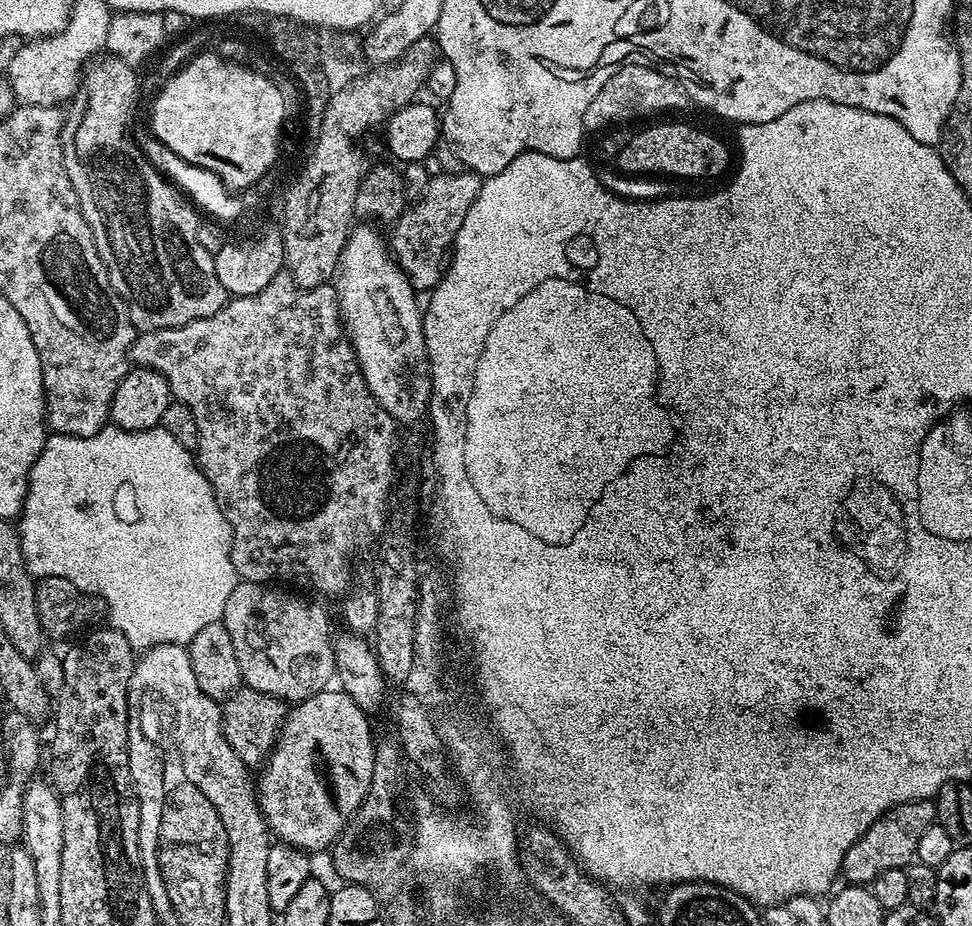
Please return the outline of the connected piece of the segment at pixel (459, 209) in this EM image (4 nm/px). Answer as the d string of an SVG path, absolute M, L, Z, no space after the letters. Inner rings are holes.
M467 170L459 171L444 172L441 176L433 175L423 192L405 207L404 212L391 225L390 251L401 270L408 276L412 287L417 290L423 290L423 288L431 290L444 277L444 270L450 263L452 246L456 242L456 235L466 218L466 210L470 210L470 206L474 206L474 198L478 198L480 193L481 177Z

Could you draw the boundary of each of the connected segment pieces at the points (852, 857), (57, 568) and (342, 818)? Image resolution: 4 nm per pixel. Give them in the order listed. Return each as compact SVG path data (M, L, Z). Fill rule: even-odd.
M931 799L894 805L861 834L850 850L846 850L846 858L842 858L840 867L843 879L848 879L845 881L852 886L868 886L878 874L882 874L882 870L907 868L916 860L918 838L922 838L926 826L934 823L935 818L936 805Z
M105 426L93 436L49 435L28 476L28 496L24 499L24 511L18 517L18 531L24 561L33 577L67 580L85 594L93 592L94 595L101 596L108 607L108 616L112 619L109 620L111 627L119 630L134 650L152 648L155 644L188 645L194 634L202 630L202 626L223 621L226 598L230 598L230 590L234 590L238 582L232 561L232 527L228 525L224 511L218 506L216 495L212 493L210 482L200 471L193 453L162 426L137 432Z
M325 690L314 694L310 698L299 701L295 705L296 708L287 713L284 718L284 724L280 727L280 734L276 738L276 746L272 750L272 755L268 757L266 763L263 765L262 771L264 773L258 776L258 799L260 802L260 813L263 814L264 819L268 821L269 833L279 843L289 844L295 848L303 848L309 854L315 854L323 850L331 849L336 842L336 837L339 836L344 823L354 814L354 810L359 808L360 804L366 798L368 793L368 783L372 777L372 767L374 766L374 758L372 757L374 751L374 735L368 729L369 717L362 711L358 705L354 703L351 698L343 692L343 690Z

